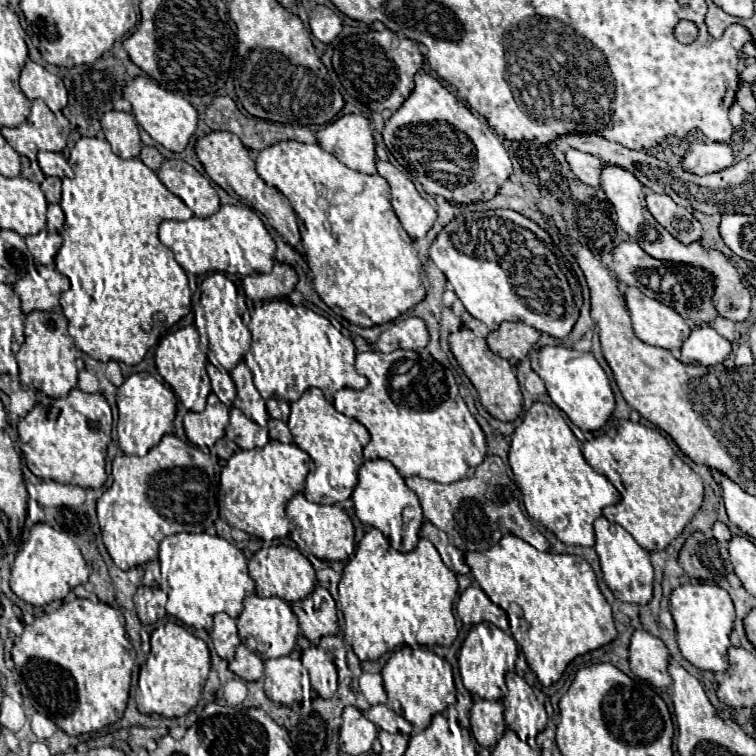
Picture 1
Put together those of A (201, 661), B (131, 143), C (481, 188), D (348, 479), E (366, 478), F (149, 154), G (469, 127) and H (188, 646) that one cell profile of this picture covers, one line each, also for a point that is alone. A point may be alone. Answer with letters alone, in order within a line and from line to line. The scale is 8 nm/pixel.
A H
B
C G
D
E
F

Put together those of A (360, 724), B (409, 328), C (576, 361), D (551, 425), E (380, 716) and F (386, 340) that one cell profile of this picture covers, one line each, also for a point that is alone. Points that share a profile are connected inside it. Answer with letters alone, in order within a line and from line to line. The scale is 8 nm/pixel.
A
B F
C
D
E

